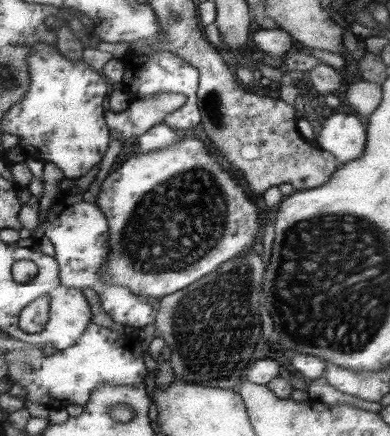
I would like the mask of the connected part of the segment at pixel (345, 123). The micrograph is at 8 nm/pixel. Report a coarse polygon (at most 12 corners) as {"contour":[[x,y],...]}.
{"contour":[[335,113],[316,141],[346,164],[366,149],[365,125]]}

